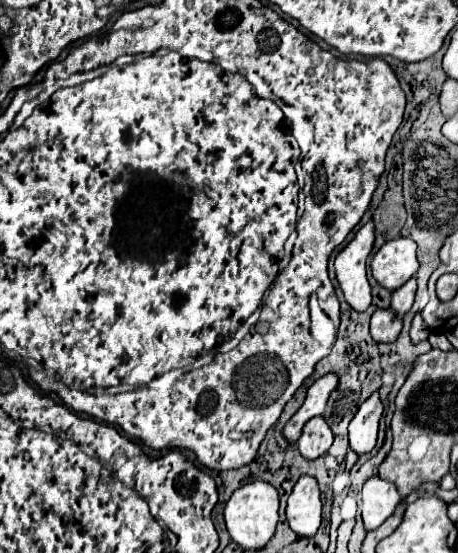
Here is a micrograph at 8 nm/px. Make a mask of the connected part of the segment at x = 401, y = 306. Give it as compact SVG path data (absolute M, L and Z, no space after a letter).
M413 276L409 282L405 282L401 288L397 288L391 294L391 310L397 312L399 316L403 316L405 312L409 312L409 308L413 306L415 290L417 290L417 278Z

